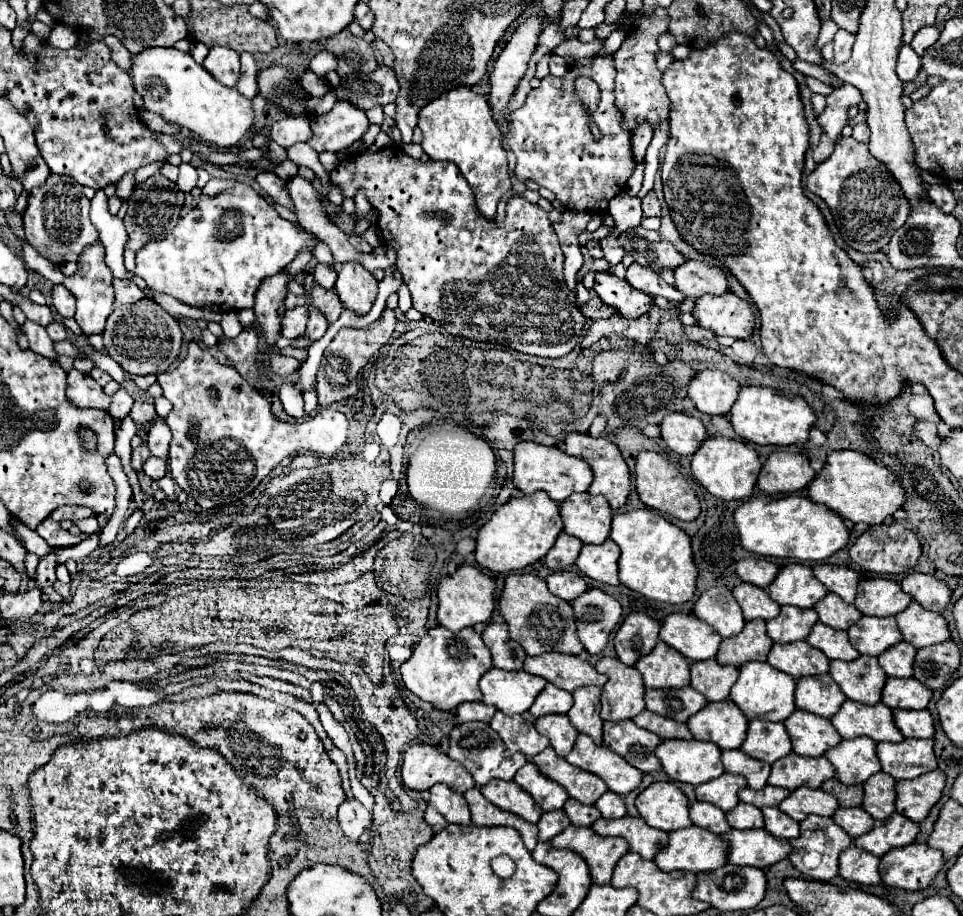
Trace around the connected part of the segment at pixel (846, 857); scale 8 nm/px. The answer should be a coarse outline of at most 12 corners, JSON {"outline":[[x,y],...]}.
{"outline":[[849,846],[839,876],[879,884],[879,858]]}

